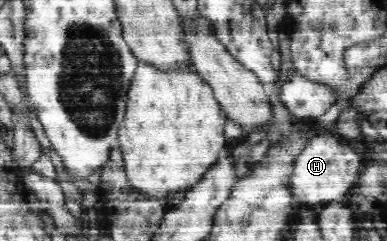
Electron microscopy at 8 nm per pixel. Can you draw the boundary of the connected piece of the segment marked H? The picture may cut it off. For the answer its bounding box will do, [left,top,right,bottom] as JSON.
[289,132,366,209]

